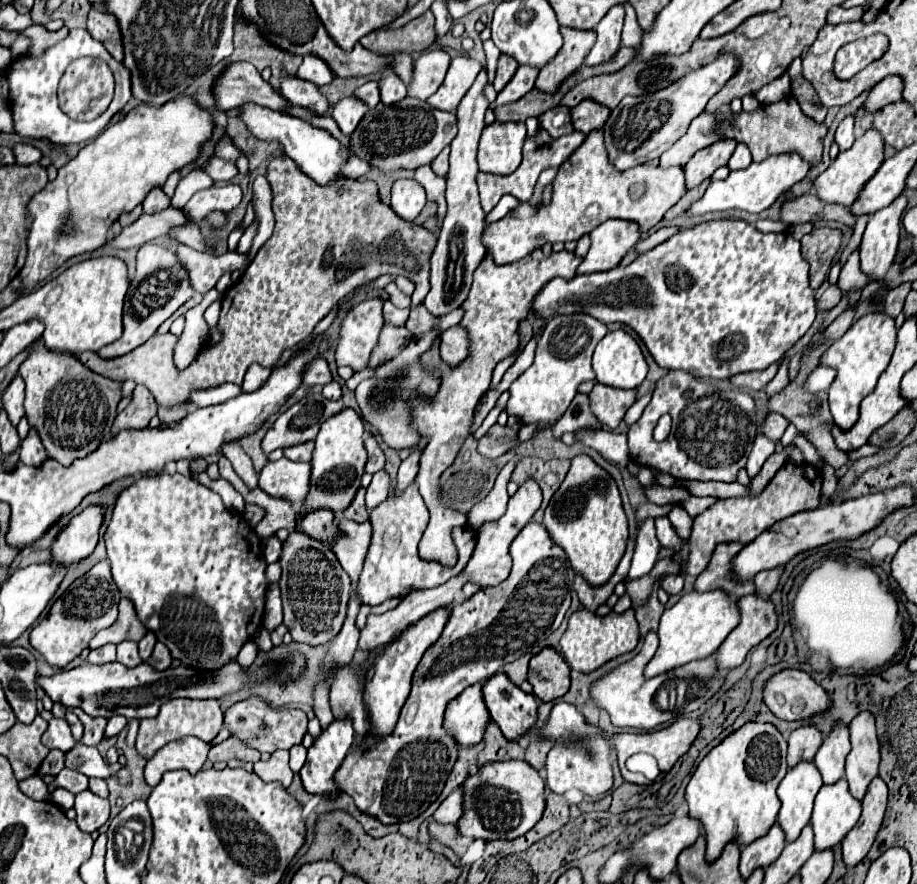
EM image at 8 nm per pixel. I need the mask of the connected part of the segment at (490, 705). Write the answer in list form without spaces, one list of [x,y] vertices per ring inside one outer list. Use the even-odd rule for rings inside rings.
[[[505,672],[483,682],[483,698],[491,718],[507,738],[525,734],[537,722],[537,698],[513,684]]]

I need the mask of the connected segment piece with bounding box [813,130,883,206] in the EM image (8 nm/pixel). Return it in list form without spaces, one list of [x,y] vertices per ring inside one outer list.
[[[867,130],[863,136],[859,136],[853,142],[853,146],[849,150],[839,152],[839,156],[829,164],[829,168],[815,178],[813,190],[819,196],[819,200],[825,204],[851,206],[853,200],[857,198],[859,190],[863,188],[863,184],[877,172],[881,162],[883,162],[883,138],[877,130]]]

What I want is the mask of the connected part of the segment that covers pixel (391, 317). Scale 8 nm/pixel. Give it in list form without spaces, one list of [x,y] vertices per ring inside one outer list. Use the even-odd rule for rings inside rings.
[[[385,300],[385,302],[383,302],[383,316],[385,316],[385,320],[387,320],[389,324],[393,324],[393,326],[405,326],[405,322],[407,322],[407,318],[409,318],[409,308],[401,310],[401,308],[393,306],[389,300]]]

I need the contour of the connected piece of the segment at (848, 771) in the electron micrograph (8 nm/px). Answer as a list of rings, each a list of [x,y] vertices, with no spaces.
[[[865,710],[859,712],[851,724],[851,752],[845,762],[845,778],[855,798],[863,798],[869,780],[877,776],[879,766],[879,740],[875,734],[875,716]]]

